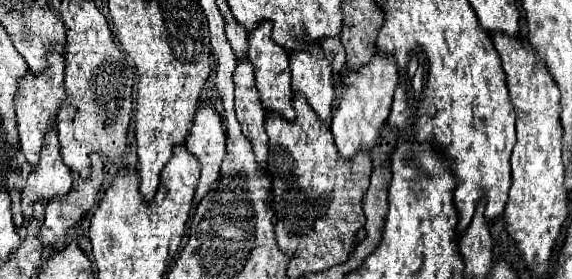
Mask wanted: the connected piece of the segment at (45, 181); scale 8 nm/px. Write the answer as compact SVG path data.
M55 127L49 129L49 133L45 135L45 143L43 143L43 151L41 151L41 159L37 163L37 167L31 171L27 185L23 189L23 197L21 197L21 207L23 207L23 215L25 221L31 221L33 215L33 205L37 201L47 203L49 199L67 195L71 191L71 171L69 167L61 161L59 155L59 141L57 141L57 131Z

